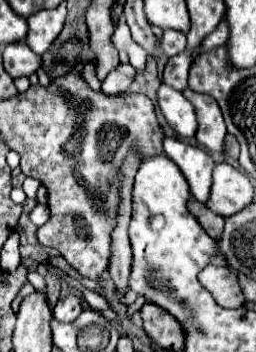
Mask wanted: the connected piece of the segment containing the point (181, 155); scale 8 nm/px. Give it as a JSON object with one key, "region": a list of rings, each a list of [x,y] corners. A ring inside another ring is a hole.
{"region":[[[165,138],[163,152],[181,168],[183,176],[189,182],[191,196],[199,202],[207,202],[211,188],[211,172],[215,166],[213,158],[199,146],[185,144],[177,138]]]}

